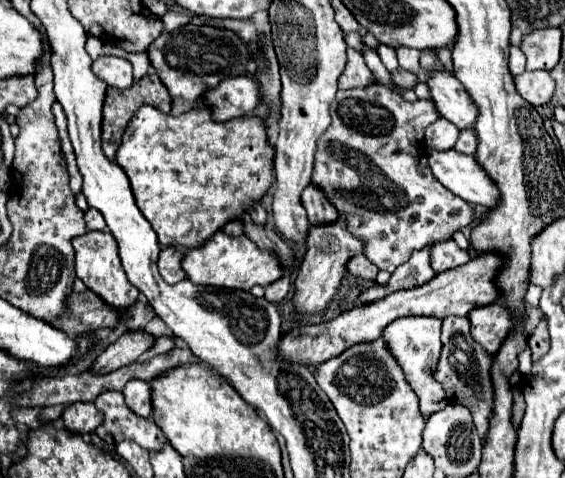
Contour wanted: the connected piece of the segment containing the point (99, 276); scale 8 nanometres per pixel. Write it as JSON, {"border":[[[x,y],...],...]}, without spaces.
{"border":[[[108,230],[102,232],[86,232],[82,236],[72,238],[72,246],[76,252],[76,276],[92,290],[96,292],[104,302],[108,302],[114,308],[128,308],[138,298],[138,288],[130,284],[126,278],[120,258],[118,258],[118,246],[114,236]]]}

